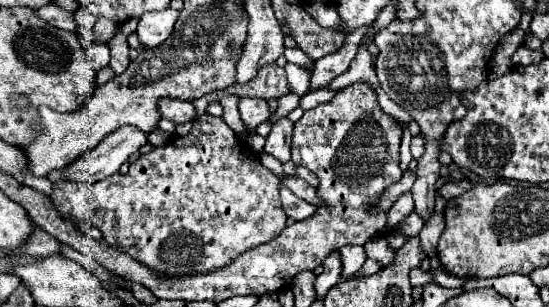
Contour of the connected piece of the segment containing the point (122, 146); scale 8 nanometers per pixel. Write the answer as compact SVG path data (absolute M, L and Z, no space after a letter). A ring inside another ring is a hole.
M122 127L106 137L98 147L86 151L82 157L64 167L64 179L76 183L98 183L120 169L132 153L140 149L148 135L136 127Z

